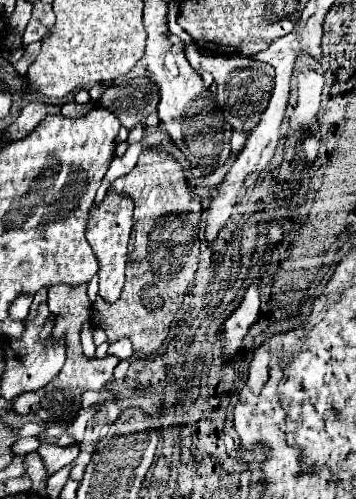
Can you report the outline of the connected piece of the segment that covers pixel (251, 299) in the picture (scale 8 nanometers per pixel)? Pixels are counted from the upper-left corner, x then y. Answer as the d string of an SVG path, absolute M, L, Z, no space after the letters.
M259 279L247 289L239 309L225 321L225 329L221 333L223 341L225 341L225 355L223 361L231 361L233 353L239 349L245 333L249 331L249 327L253 325L253 321L259 315Z

